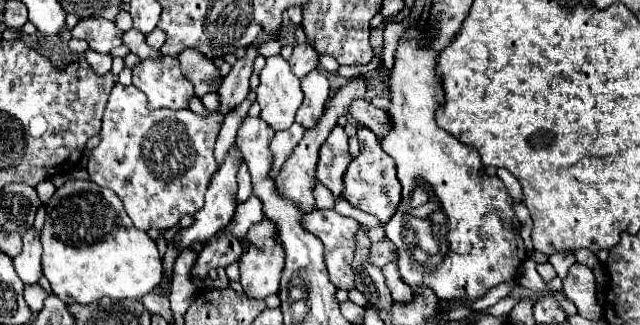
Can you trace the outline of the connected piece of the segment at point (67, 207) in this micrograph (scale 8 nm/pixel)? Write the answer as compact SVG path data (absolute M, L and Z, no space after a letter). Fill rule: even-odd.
M68 179L56 189L52 199L44 203L46 223L40 231L40 241L44 245L42 269L44 277L50 281L50 287L56 297L64 303L92 303L100 297L114 299L140 299L150 293L162 279L162 261L158 255L156 243L140 229L136 229L126 215L122 201L110 189L102 189L92 181Z

